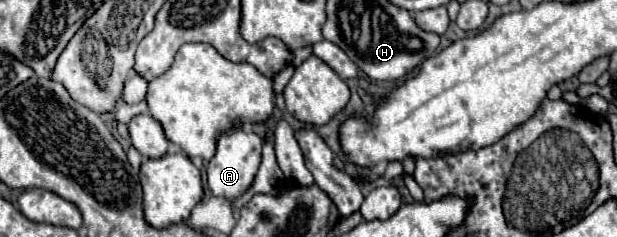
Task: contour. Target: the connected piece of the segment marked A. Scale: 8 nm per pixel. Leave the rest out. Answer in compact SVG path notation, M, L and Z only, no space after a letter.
M235 127L221 135L221 139L217 141L217 153L207 165L209 189L215 197L237 199L253 185L255 173L261 163L261 145L261 139L247 127Z

